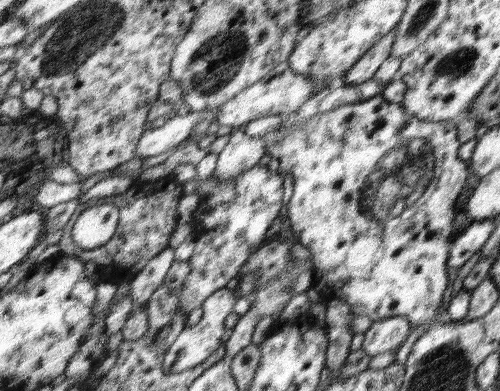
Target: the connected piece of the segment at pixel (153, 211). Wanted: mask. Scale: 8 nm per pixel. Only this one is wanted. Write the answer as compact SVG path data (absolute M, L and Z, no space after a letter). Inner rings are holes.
M168 177L156 182L135 183L128 188L124 194L117 196L106 196L106 198L90 199L75 209L72 218L64 226L63 236L57 243L61 248L60 253L70 256L77 256L84 259L84 262L92 262L101 283L111 283L120 286L122 283L130 283L136 274L144 268L154 256L168 248L170 236L176 228L176 204L182 196L182 190L174 190L170 186L172 180ZM112 204L119 210L119 224L112 238L101 247L92 250L81 249L72 239L71 230L74 222L78 220L79 214L84 208L93 205Z

